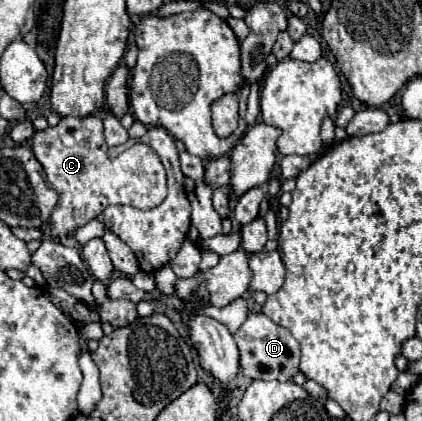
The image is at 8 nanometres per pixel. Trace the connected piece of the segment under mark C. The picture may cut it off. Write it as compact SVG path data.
M95 115L83 119L63 117L59 125L37 131L31 149L41 161L47 181L59 193L59 201L47 221L53 239L75 235L79 227L99 217L107 205L153 209L167 197L167 175L159 155L149 149L149 145L137 143L115 161L110 160L103 137L103 121Z

